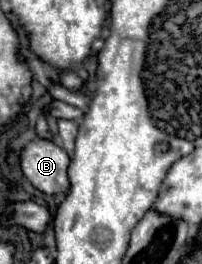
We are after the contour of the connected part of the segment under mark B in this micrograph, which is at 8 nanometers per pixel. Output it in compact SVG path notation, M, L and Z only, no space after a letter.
M33 139L21 153L23 175L43 193L69 191L69 155L51 139Z

